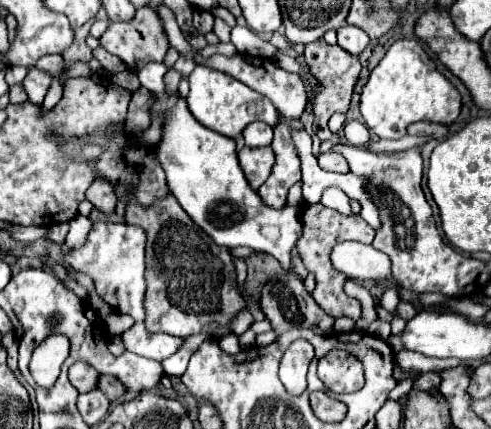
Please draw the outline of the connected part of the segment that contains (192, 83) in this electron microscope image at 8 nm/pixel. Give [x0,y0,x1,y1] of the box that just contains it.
[187,65,279,137]

